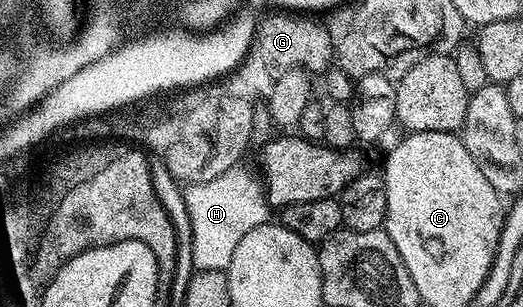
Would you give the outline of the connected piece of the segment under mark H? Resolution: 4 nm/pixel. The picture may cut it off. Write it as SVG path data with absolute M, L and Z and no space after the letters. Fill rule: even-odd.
M233 167L233 168L230 168L230 169L226 170L226 171L224 171L223 173L215 173L209 179L202 179L202 180L210 180L210 181L202 181L202 182L199 183L199 185L194 185L194 186L191 187L191 189L187 188L185 190L185 197L186 197L186 201L187 201L187 209L188 209L188 213L190 213L190 215L191 215L191 225L192 225L192 241L188 245L188 251L190 251L191 259L194 260L193 268L195 270L200 270L200 269L220 269L220 270L225 271L225 269L227 269L227 267L230 266L230 260L232 259L232 253L234 251L236 251L236 245L238 243L240 243L240 239L244 239L244 235L248 235L248 231L252 231L252 227L260 227L261 225L267 224L267 222L269 222L271 220L270 212L272 212L272 206L271 206L271 204L270 204L270 202L269 202L269 200L267 198L266 190L264 188L263 182L260 180L259 174L257 172L254 172L255 174L254 173L249 173L248 170L240 169L240 168L241 167Z

